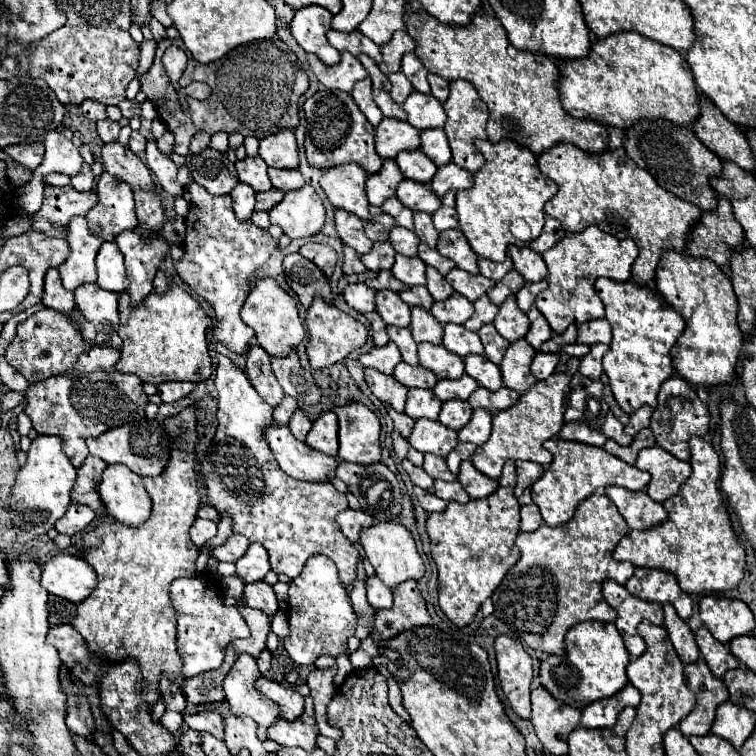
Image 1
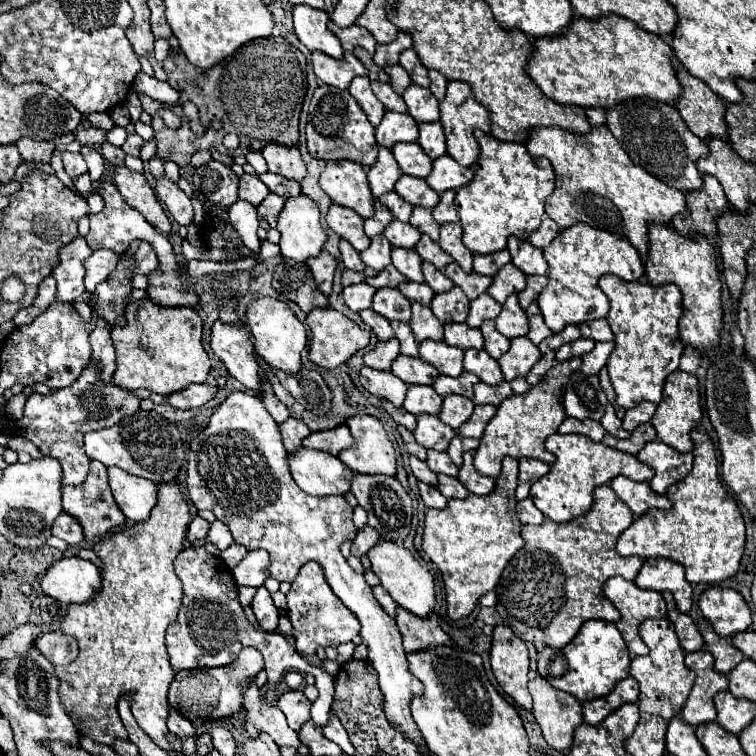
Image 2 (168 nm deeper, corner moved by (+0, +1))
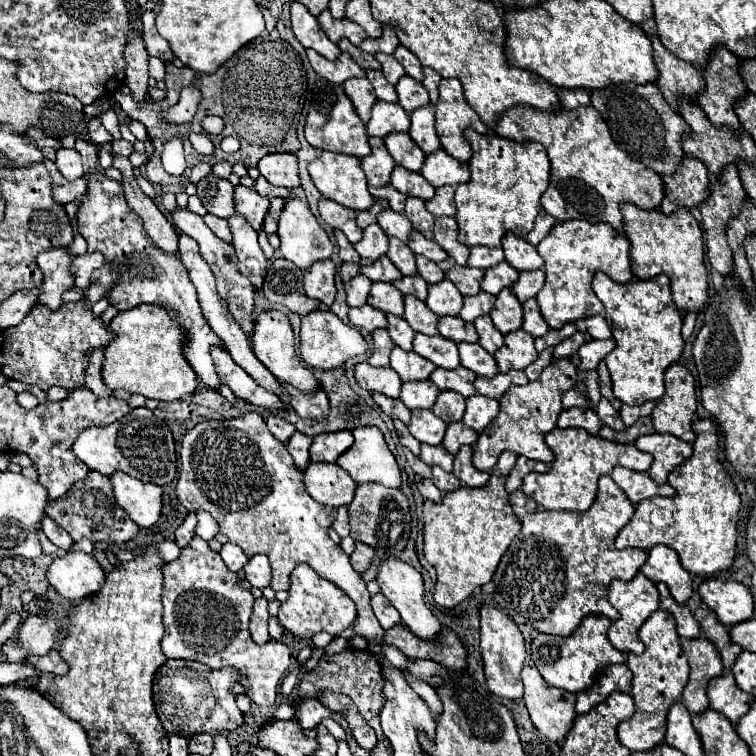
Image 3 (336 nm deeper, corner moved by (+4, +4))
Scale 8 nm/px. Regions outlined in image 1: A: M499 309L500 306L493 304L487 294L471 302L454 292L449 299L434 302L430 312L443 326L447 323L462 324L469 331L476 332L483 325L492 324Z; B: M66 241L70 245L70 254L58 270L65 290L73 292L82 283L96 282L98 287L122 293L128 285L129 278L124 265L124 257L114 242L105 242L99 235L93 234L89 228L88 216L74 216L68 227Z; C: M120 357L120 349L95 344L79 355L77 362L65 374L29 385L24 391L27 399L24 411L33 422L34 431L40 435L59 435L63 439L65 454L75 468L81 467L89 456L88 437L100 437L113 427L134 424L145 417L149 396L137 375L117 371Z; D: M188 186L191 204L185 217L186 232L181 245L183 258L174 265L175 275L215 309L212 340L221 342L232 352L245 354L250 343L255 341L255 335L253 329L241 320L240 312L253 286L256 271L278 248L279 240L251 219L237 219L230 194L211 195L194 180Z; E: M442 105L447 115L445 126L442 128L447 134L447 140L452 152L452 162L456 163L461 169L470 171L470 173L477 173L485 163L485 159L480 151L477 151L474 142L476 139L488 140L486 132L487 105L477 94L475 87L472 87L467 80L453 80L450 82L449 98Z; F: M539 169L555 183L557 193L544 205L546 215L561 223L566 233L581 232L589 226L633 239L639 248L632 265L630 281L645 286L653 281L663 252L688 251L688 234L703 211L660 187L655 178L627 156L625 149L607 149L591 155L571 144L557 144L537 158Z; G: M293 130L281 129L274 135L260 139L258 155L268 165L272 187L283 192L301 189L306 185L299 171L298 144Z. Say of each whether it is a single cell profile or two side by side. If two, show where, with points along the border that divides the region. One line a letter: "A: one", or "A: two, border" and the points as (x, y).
A: two, border (473, 302), (473, 312), (461, 323)
B: two, border (106, 242), (98, 249), (94, 258), (97, 273), (96, 281)
C: one
D: one
E: one
F: one
G: two, border (268, 168), (270, 166), (276, 168), (298, 168)

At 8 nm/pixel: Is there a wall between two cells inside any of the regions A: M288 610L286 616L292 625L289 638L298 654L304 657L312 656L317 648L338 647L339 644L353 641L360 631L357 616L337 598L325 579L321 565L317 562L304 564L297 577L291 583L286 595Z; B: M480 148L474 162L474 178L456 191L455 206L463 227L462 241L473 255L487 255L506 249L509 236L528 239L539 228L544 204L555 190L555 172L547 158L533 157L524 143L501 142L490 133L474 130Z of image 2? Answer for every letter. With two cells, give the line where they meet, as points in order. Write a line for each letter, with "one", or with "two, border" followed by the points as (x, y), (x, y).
A: one
B: one

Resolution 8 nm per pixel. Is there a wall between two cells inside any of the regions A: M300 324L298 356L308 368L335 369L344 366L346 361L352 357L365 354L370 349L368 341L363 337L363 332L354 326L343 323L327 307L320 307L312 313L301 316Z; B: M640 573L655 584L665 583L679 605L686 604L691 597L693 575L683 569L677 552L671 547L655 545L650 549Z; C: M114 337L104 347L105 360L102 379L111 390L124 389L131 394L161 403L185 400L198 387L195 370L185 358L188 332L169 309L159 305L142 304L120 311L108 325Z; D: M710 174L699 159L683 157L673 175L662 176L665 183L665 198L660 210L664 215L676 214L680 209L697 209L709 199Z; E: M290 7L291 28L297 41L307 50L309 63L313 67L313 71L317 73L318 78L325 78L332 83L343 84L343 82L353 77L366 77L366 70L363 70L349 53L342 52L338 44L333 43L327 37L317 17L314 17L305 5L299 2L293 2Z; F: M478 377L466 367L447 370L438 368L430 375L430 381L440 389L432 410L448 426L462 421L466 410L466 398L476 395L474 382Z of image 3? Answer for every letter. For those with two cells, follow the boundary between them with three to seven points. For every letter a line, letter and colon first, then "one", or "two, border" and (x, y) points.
A: one
B: one
C: one
D: one
E: two, border (306, 49), (310, 47), (331, 60), (342, 52)
F: two, border (440, 391), (446, 389), (454, 390), (466, 397)

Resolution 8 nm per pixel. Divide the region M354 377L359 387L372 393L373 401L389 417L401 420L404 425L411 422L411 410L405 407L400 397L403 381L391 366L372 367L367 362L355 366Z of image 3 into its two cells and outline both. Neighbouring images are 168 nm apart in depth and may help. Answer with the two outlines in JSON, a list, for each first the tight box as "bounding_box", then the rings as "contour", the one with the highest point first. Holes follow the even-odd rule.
[{"bounding_box":[354,362,403,399],"contour":[[[367,362],[355,366],[354,377],[362,389],[371,392],[382,393],[386,397],[398,399],[400,397],[403,381],[391,366],[378,368],[372,367]]]},{"bounding_box":[372,392,411,425],"contour":[[[374,392],[372,398],[384,414],[401,420],[404,425],[409,425],[409,422],[411,422],[411,410],[407,409],[399,398],[392,399],[378,392]]]}]

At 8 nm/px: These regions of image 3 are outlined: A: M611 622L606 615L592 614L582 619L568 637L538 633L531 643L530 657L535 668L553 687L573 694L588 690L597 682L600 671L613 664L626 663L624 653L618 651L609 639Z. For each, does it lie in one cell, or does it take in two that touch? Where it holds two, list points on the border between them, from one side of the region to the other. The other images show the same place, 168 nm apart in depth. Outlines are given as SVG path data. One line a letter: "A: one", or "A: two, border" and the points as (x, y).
A: one

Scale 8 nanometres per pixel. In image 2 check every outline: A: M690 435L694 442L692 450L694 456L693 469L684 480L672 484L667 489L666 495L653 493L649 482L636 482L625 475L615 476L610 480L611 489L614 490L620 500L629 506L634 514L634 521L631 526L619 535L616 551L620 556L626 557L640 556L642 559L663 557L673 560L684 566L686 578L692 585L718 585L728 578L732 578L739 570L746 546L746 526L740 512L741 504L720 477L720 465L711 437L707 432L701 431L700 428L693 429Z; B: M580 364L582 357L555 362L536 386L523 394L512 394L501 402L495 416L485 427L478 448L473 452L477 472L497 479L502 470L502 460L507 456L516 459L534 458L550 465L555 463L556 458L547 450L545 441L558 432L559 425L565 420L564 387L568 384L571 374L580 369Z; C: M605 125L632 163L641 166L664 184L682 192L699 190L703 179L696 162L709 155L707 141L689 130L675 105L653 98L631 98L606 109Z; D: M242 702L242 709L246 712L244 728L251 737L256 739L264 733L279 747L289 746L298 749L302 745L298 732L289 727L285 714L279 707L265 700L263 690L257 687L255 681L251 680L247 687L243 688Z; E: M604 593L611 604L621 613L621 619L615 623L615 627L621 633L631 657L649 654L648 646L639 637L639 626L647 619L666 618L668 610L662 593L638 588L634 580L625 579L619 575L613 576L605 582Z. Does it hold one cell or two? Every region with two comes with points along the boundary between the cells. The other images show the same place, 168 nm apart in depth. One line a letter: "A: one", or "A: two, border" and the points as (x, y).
A: two, border (666, 494), (672, 503), (669, 507), (666, 509), (652, 507), (643, 514), (634, 517)
B: one
C: one
D: one
E: one

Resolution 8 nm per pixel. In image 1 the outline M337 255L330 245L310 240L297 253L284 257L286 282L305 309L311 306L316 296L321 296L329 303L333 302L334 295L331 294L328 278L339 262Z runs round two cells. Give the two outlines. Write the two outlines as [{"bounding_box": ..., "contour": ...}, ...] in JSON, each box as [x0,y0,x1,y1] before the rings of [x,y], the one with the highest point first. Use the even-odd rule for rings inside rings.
[{"bounding_box":[298,241,339,278],"contour":[[[307,241],[298,253],[309,261],[313,261],[315,266],[323,270],[327,278],[331,277],[334,267],[339,262],[338,254],[333,247],[324,243],[316,243],[316,241]]]},{"bounding_box":[283,252,334,309],"contour":[[[298,252],[291,253],[284,257],[283,267],[287,284],[295,291],[305,309],[311,306],[316,296],[321,296],[329,303],[333,302],[334,295],[329,288],[330,281],[313,261],[309,261]]]}]

